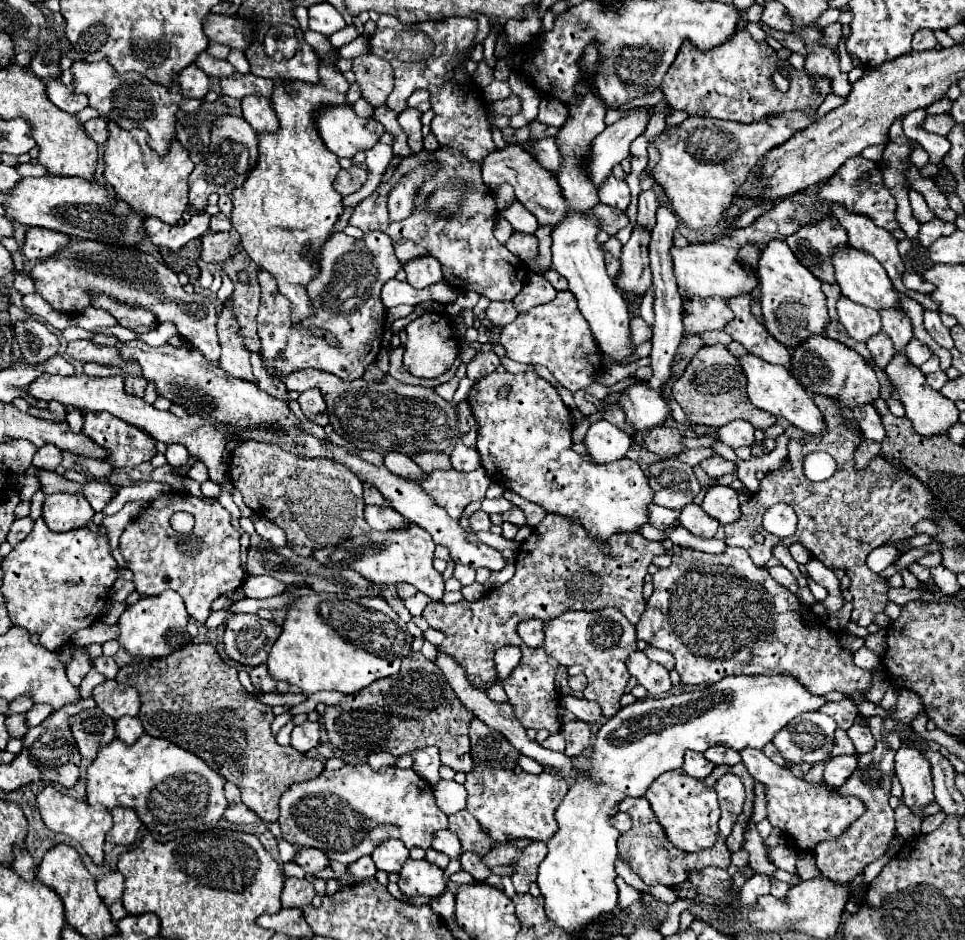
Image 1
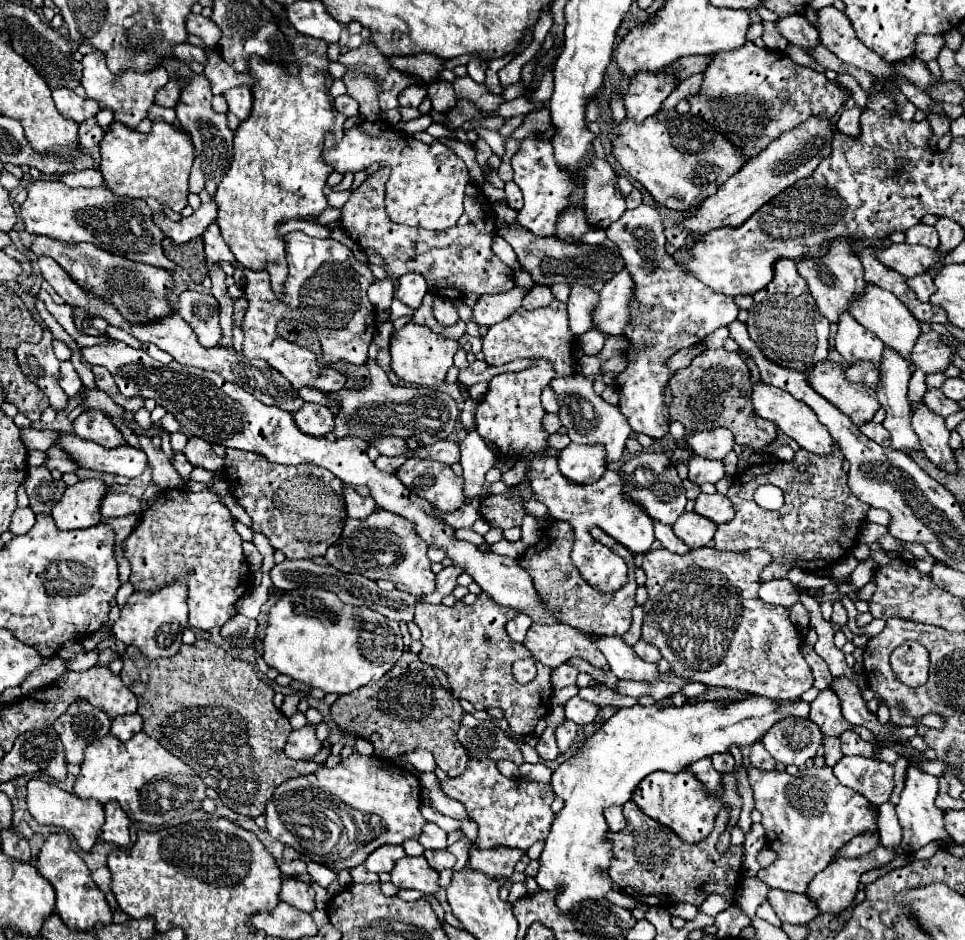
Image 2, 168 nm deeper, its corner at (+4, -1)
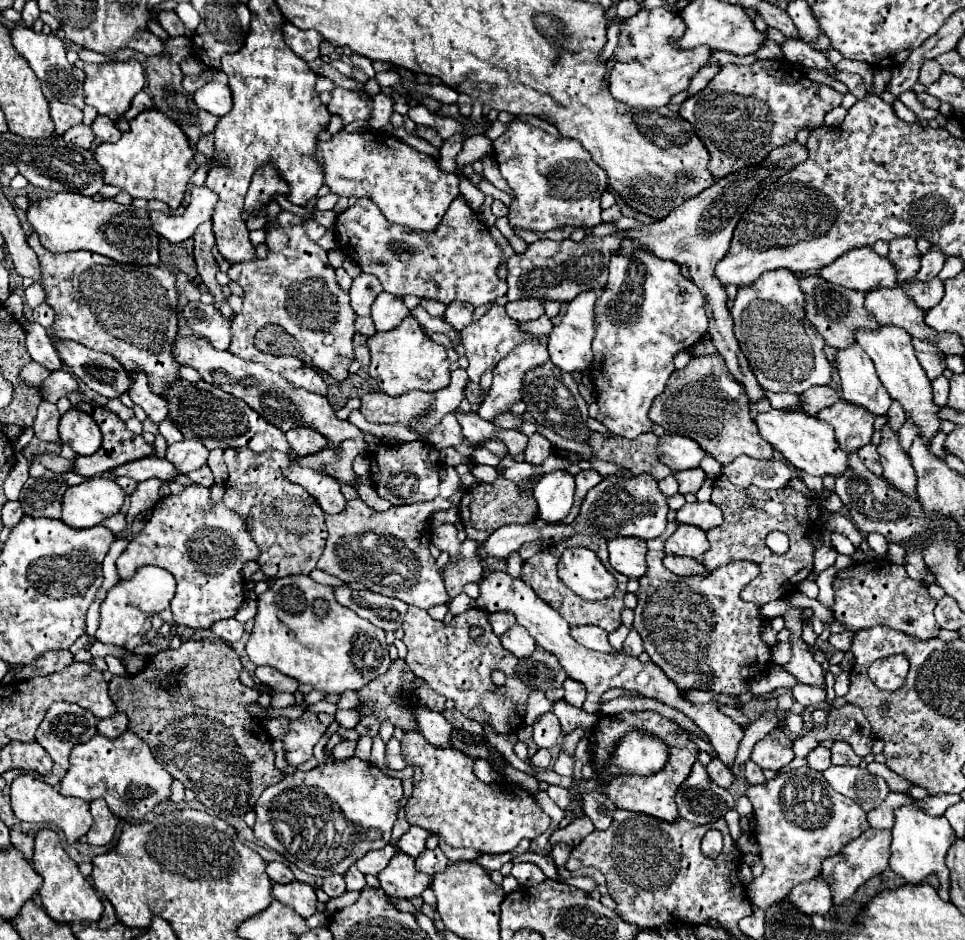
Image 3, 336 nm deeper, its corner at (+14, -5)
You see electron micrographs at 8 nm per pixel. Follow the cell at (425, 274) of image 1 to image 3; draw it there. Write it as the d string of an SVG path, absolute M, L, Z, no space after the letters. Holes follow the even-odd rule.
M380 292L372 304L372 320L378 332L396 328L406 316L410 316L410 310L404 306L402 296L394 296L388 292Z

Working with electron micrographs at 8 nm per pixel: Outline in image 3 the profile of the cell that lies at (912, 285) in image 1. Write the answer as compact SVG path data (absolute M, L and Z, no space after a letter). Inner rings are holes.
M932 278L928 282L920 282L920 280L906 280L904 284L900 284L900 288L904 288L904 292L908 294L908 298L922 310L932 308L944 294L942 290L942 280Z

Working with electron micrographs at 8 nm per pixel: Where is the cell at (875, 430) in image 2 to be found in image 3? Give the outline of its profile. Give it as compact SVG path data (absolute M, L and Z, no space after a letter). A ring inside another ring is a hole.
M868 442L864 448L860 448L858 450L858 456L860 456L860 460L866 464L866 468L868 470L872 470L874 474L882 474L882 468L880 468L880 454L878 454L878 450L876 450L876 446L872 444L872 442Z

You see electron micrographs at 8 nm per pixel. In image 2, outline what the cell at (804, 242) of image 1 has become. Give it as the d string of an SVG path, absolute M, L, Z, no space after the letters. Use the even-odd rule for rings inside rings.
M834 240L830 244L830 250L828 250L826 256L800 260L800 262L796 262L796 266L798 266L798 272L804 276L804 280L808 282L810 294L814 296L818 310L832 324L838 324L840 314L848 312L848 308L850 308L850 304L854 302L856 296L864 294L864 288L866 288L864 268L862 268L862 262L858 260L858 256L854 256L850 252L850 242L848 240Z

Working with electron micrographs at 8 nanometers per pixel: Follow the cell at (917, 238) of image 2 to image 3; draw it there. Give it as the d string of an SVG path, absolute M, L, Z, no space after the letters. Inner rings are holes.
M904 236L904 238L894 238L890 240L890 252L888 252L888 258L892 262L896 262L896 268L898 268L898 284L908 280L908 278L914 278L918 268L920 268L920 252L916 248L916 240L912 236Z

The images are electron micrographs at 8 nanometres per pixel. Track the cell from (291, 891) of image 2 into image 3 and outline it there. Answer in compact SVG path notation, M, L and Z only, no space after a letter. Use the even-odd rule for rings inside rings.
M288 882L288 884L274 884L272 894L284 906L294 908L302 918L310 918L316 912L316 892L310 884L304 882Z

